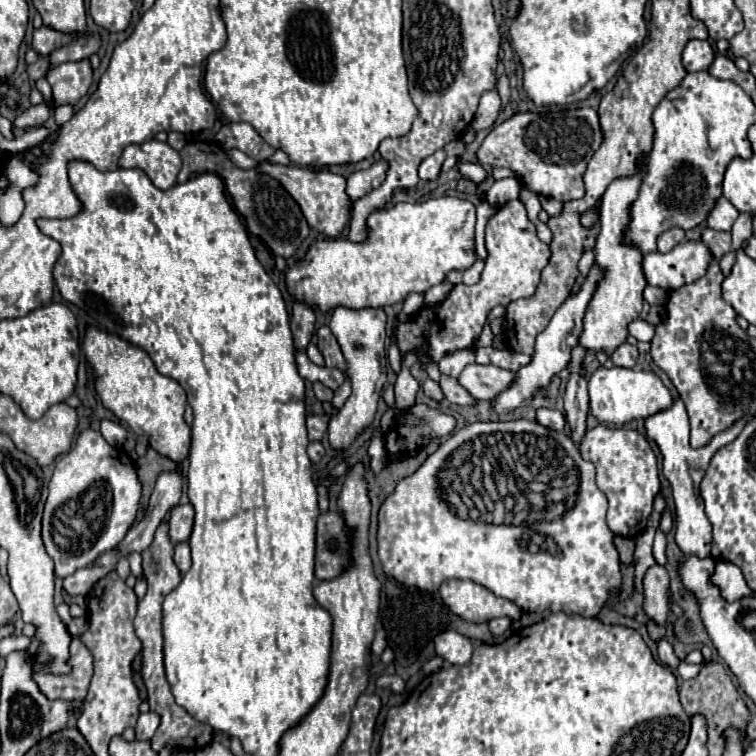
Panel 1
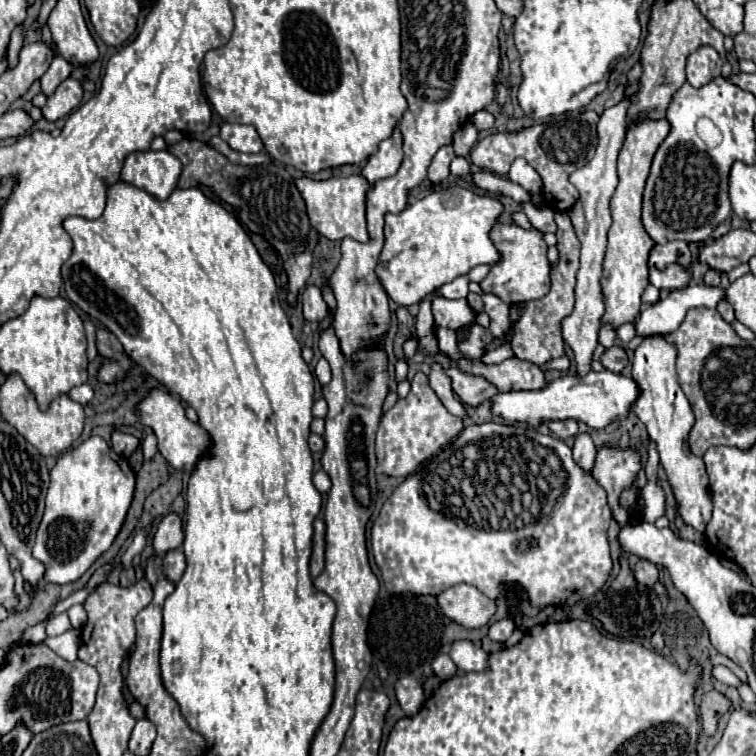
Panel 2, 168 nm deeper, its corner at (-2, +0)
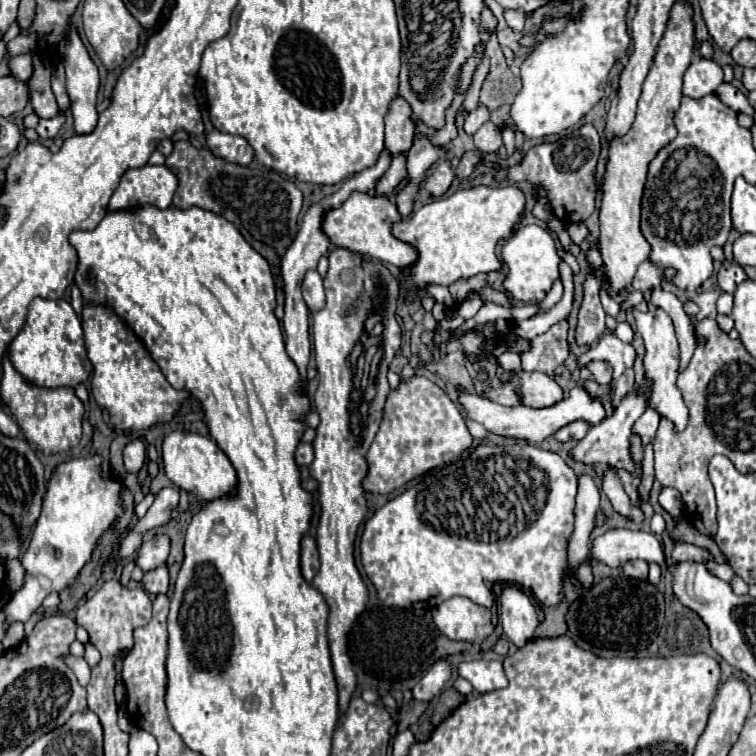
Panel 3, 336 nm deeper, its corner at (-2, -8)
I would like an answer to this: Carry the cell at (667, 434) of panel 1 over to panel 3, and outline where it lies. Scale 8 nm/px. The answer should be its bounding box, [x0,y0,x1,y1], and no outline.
[633,308,687,430]

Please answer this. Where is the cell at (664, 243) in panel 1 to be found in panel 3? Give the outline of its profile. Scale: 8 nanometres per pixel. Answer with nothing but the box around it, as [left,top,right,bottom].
[631,262,673,292]

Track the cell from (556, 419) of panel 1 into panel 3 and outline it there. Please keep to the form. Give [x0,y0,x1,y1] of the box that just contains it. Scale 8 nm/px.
[553,420,589,442]

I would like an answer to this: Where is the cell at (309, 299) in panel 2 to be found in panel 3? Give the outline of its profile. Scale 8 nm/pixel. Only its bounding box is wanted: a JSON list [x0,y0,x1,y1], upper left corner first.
[301,270,325,310]

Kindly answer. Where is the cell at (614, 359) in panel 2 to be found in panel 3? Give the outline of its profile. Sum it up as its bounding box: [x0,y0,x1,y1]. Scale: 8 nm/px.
[587,362,611,386]

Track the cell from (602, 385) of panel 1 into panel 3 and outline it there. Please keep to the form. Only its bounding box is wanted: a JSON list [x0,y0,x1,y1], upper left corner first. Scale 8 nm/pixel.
[457,388,605,444]

